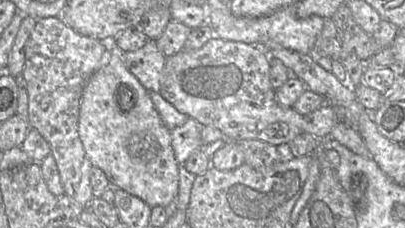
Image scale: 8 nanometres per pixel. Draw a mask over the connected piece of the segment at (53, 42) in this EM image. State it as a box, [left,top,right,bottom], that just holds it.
[22,17,107,208]

